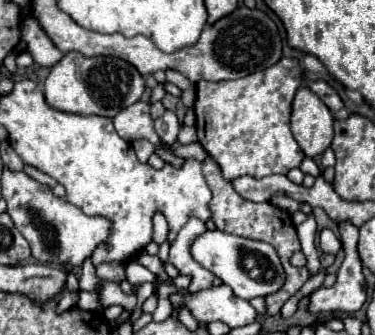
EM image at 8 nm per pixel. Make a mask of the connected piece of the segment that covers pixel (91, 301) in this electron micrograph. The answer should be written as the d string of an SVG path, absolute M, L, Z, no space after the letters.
M80 291L78 307L86 309L86 311L102 311L102 307L98 303L98 295L96 293L88 293L88 291Z

